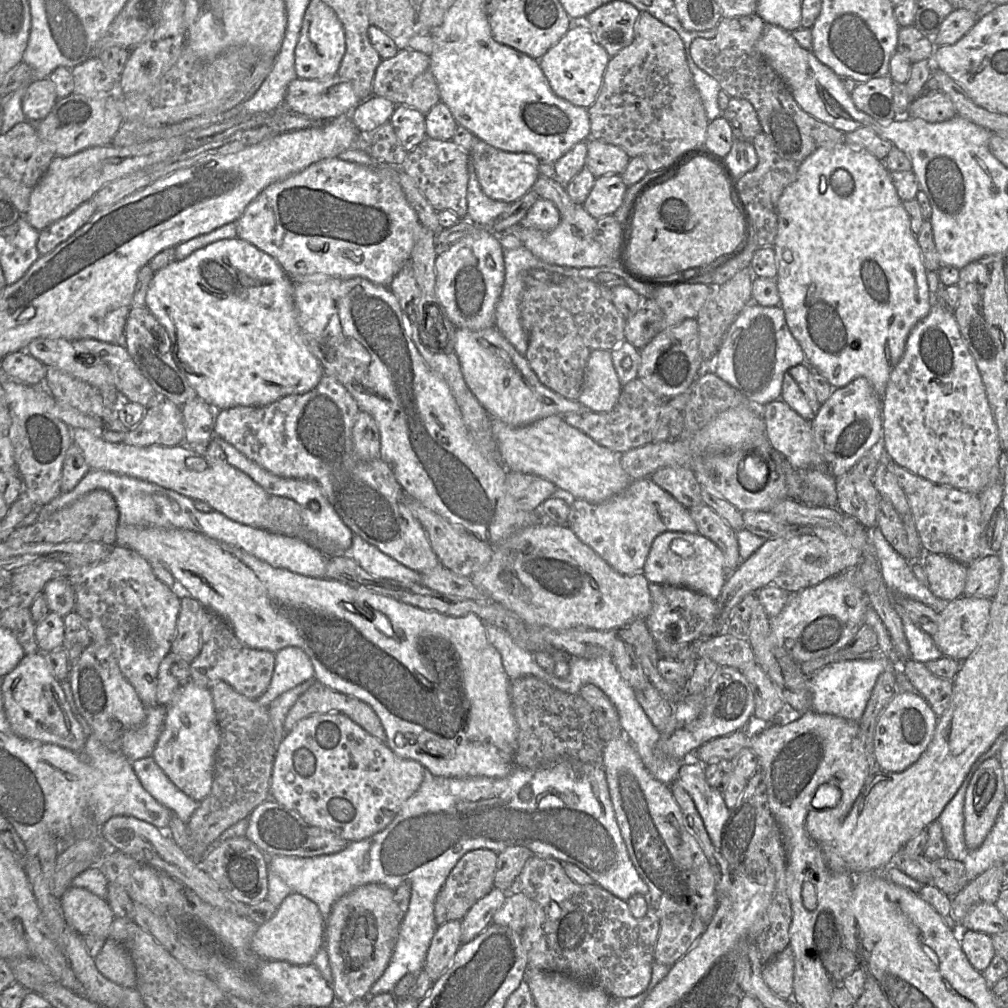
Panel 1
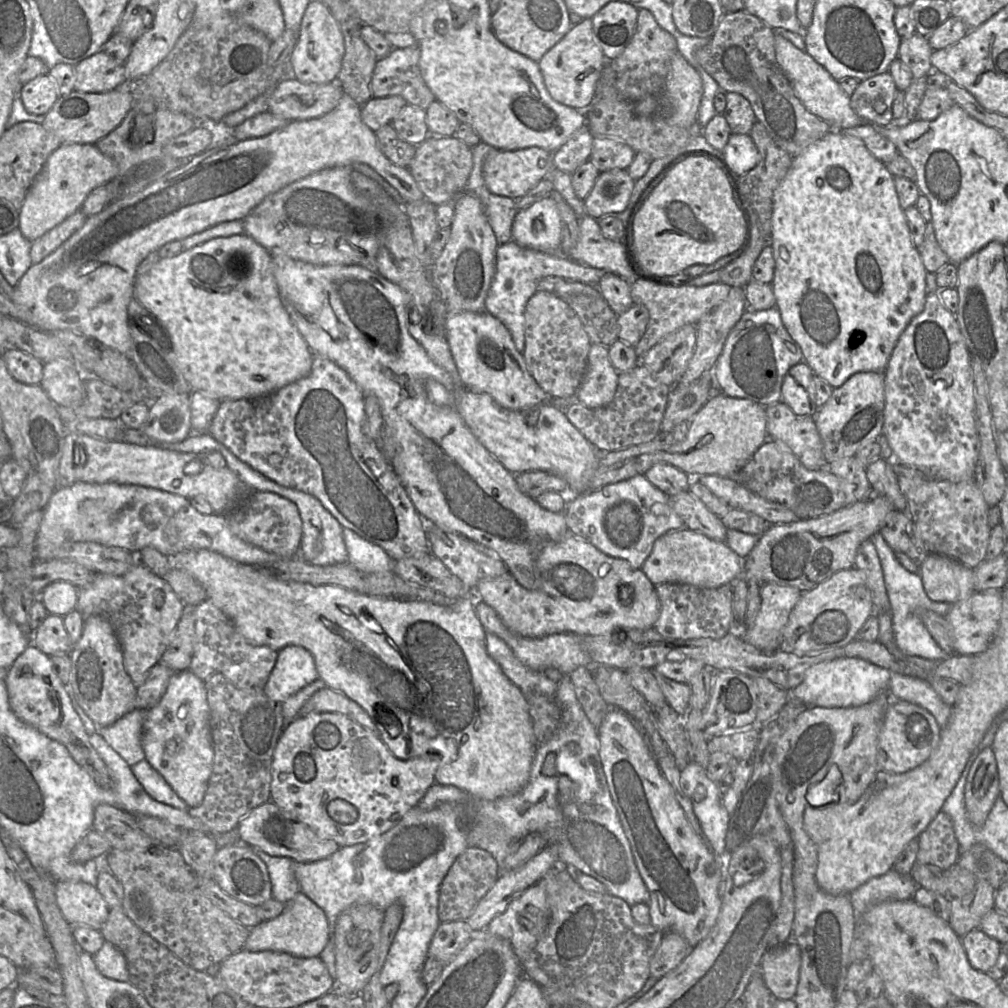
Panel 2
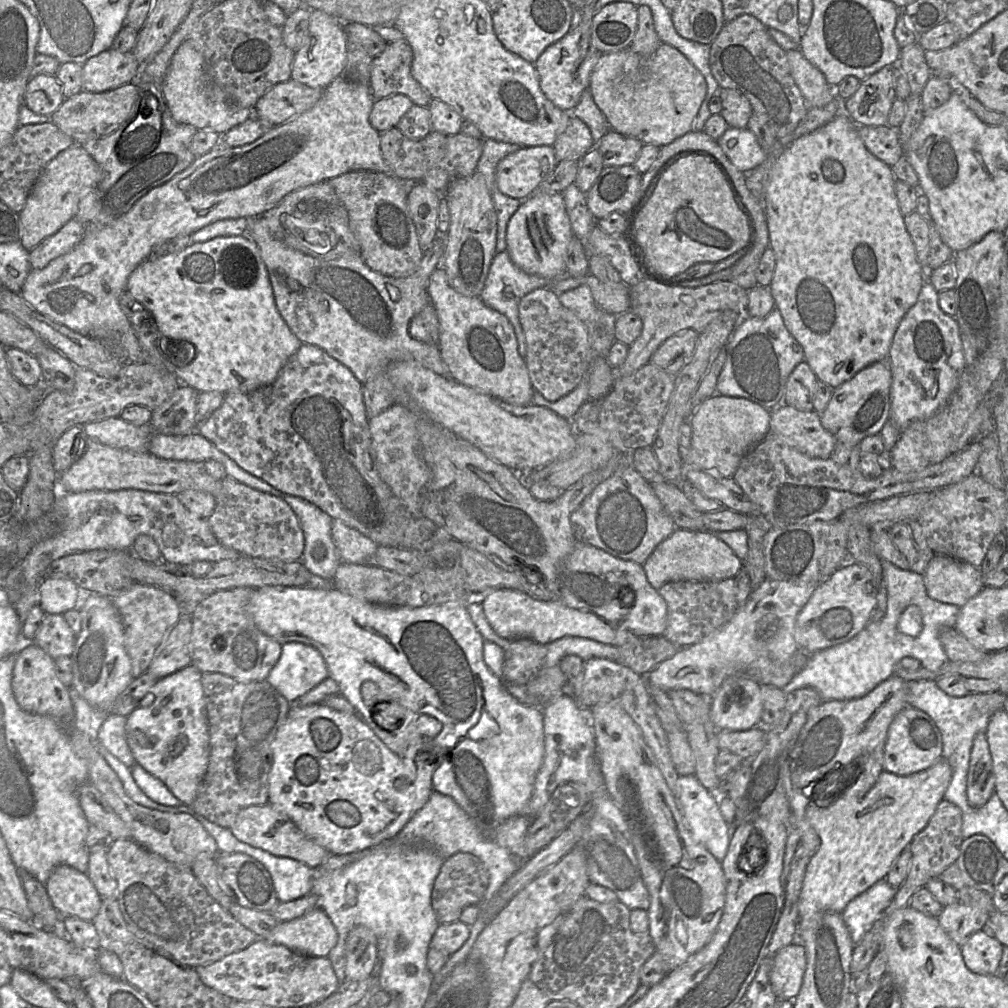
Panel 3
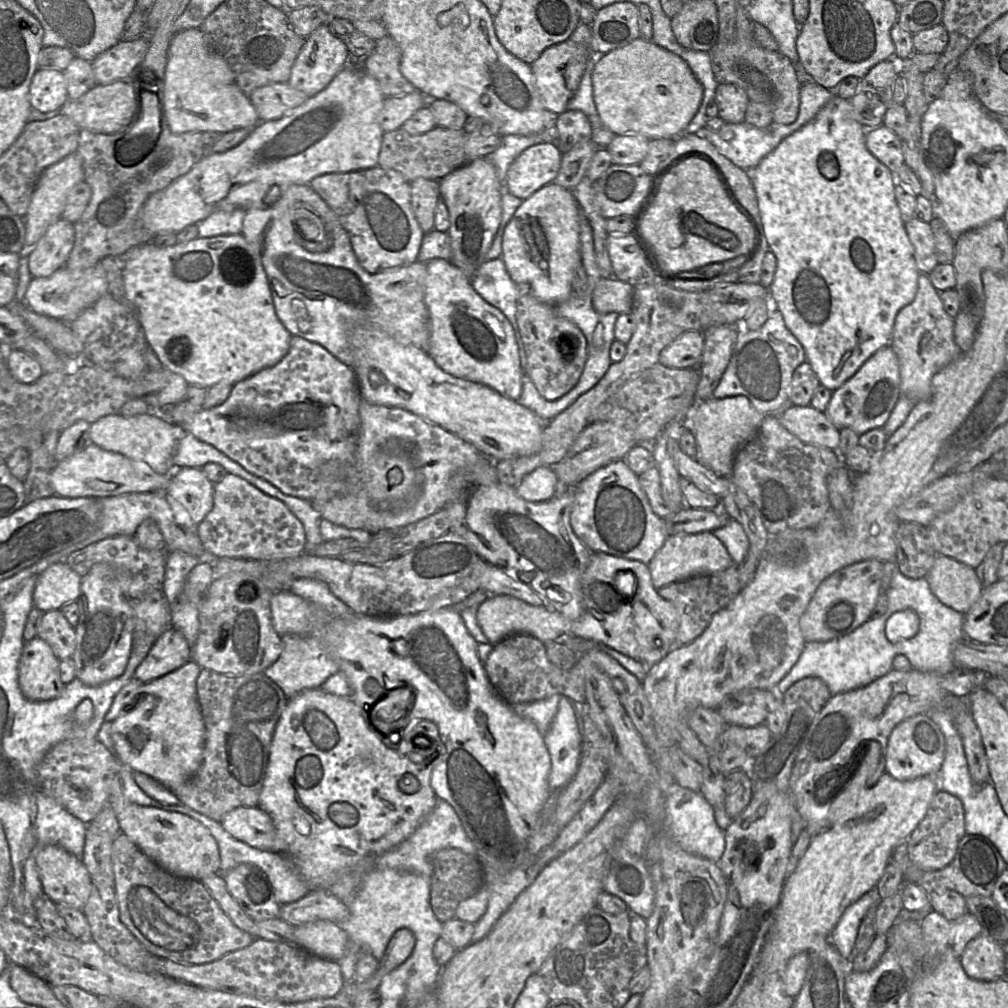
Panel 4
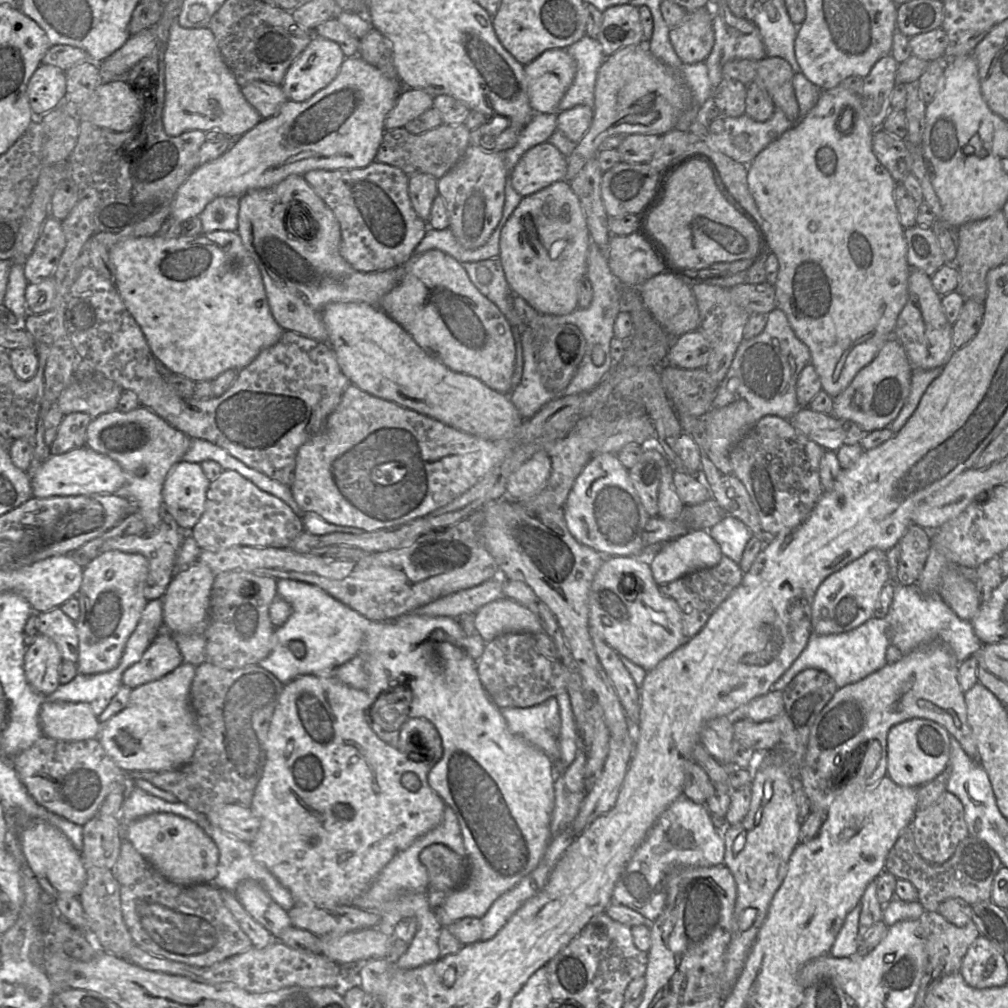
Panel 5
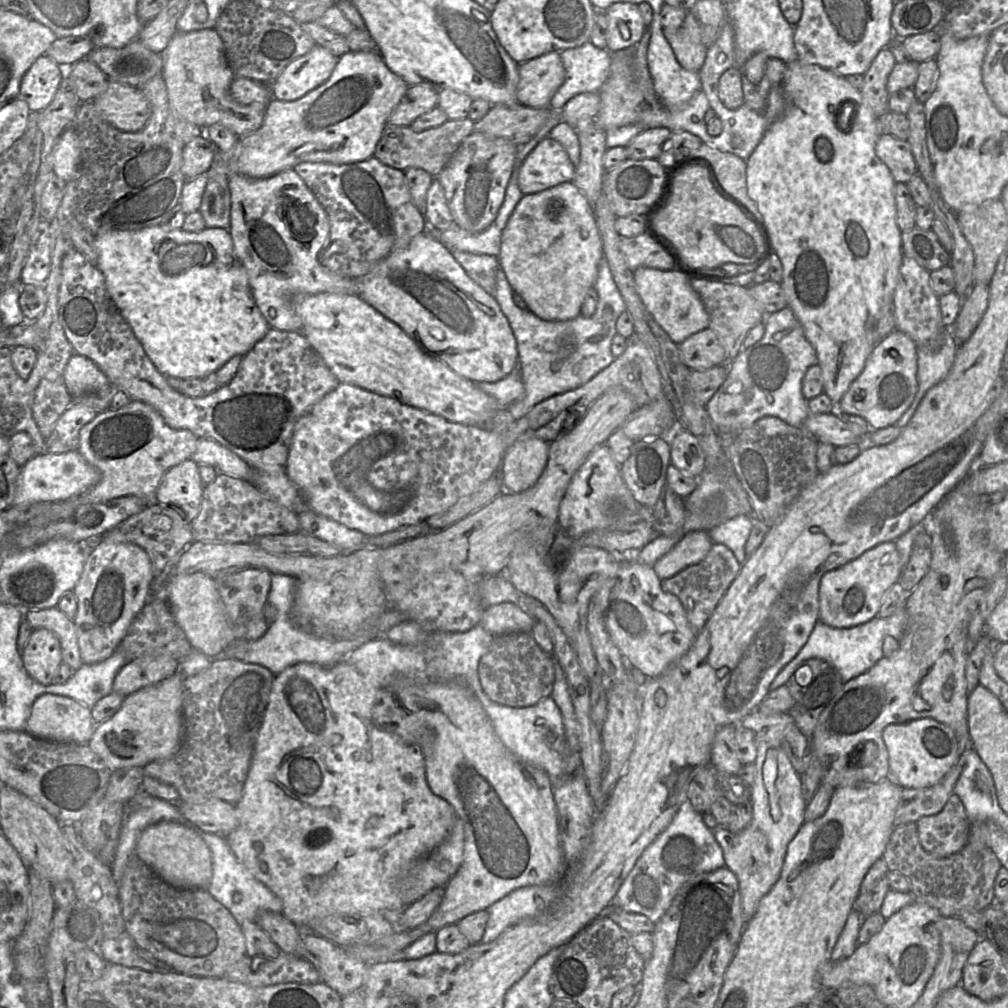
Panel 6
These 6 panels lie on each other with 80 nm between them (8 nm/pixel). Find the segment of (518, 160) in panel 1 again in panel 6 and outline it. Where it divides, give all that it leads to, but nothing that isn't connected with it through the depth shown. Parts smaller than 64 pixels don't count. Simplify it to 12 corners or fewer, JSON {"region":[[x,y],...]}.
{"region":[[549,136],[518,172],[523,195],[571,182],[575,166]]}

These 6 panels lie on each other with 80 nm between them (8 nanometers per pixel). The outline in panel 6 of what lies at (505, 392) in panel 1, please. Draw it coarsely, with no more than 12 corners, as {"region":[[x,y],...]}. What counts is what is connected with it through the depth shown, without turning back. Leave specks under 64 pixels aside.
{"region":[[433,235],[358,297],[474,383],[519,365],[496,300]]}

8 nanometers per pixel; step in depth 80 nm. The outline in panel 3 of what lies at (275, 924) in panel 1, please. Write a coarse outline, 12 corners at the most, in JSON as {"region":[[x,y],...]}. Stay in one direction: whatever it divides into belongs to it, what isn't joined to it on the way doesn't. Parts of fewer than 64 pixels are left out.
{"region":[[315,908],[279,922],[261,939],[326,957],[338,933]]}

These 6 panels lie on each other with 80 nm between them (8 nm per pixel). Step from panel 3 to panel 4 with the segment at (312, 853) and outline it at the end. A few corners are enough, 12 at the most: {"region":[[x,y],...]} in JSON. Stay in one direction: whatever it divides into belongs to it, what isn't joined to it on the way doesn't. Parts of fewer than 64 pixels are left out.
{"region":[[237,807],[220,824],[252,847],[285,852],[272,818]]}

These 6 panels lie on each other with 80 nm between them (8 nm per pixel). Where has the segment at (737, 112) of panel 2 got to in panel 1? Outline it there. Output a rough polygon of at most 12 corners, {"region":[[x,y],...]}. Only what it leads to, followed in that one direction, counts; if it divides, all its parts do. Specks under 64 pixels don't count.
{"region":[[730,97],[723,117],[735,139],[752,142],[763,132],[753,105]]}

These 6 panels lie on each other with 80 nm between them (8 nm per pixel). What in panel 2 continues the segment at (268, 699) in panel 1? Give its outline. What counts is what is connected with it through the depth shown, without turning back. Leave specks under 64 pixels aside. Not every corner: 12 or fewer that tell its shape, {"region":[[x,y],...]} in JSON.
{"region":[[303,647],[278,651],[263,691],[282,703],[318,678]]}

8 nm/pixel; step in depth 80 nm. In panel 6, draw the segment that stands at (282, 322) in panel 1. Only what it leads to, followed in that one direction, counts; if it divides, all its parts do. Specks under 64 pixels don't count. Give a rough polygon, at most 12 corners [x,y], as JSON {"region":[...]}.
{"region":[[224,228],[95,236],[107,292],[166,377],[270,329]]}

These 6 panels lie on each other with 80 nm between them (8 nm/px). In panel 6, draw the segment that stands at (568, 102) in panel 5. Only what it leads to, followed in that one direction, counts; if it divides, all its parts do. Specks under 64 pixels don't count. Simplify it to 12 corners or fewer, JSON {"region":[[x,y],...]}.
{"region":[[591,41],[559,54],[565,80],[550,101],[561,111],[599,92],[610,52]]}

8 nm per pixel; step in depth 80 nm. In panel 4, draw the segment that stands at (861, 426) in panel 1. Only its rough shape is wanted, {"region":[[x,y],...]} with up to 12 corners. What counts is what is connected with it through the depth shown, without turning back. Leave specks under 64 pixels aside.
{"region":[[887,345],[832,392],[824,413],[858,435],[883,428],[901,397]]}

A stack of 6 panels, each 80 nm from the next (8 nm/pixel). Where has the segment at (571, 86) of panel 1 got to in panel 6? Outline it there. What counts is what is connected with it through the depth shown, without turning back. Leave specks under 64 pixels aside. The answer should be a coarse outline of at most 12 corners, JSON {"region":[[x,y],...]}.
{"region":[[557,51],[518,64],[516,101],[549,107],[565,80]]}

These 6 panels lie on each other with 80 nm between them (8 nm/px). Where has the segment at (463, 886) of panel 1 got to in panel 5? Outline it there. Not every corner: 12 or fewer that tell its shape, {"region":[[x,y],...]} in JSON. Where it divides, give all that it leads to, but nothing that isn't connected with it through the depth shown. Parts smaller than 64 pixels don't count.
{"region":[[443,844],[422,850],[427,899],[438,908],[468,878],[466,856]]}

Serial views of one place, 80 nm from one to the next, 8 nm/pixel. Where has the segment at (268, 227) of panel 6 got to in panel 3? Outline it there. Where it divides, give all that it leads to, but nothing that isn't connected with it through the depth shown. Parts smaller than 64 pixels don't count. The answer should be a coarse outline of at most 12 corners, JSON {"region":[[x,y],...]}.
{"region":[[446,234],[391,277],[360,254],[324,260],[247,235],[277,310],[301,341],[364,384],[414,360],[449,377],[409,334],[429,303]]}

